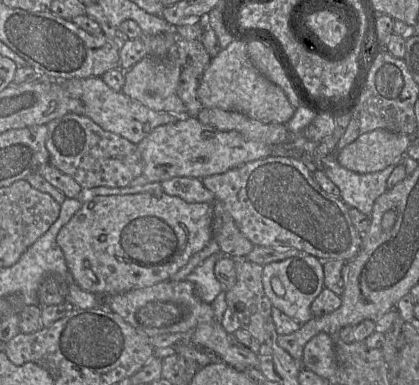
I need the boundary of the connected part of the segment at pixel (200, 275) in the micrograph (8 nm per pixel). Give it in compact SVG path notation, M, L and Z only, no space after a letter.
M221 251L210 256L186 278L194 285L198 297L208 304L212 304L224 290L214 273L215 264L222 256L224 254Z

